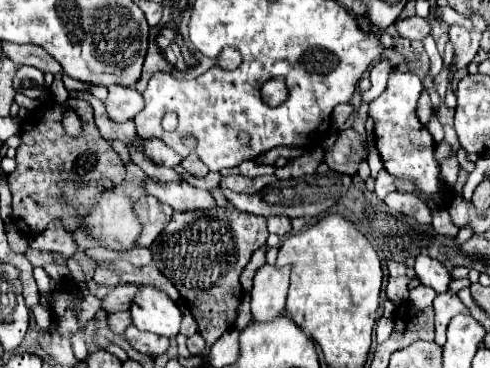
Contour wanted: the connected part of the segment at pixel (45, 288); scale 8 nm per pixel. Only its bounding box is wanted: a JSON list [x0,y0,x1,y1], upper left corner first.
[33,267,52,297]

